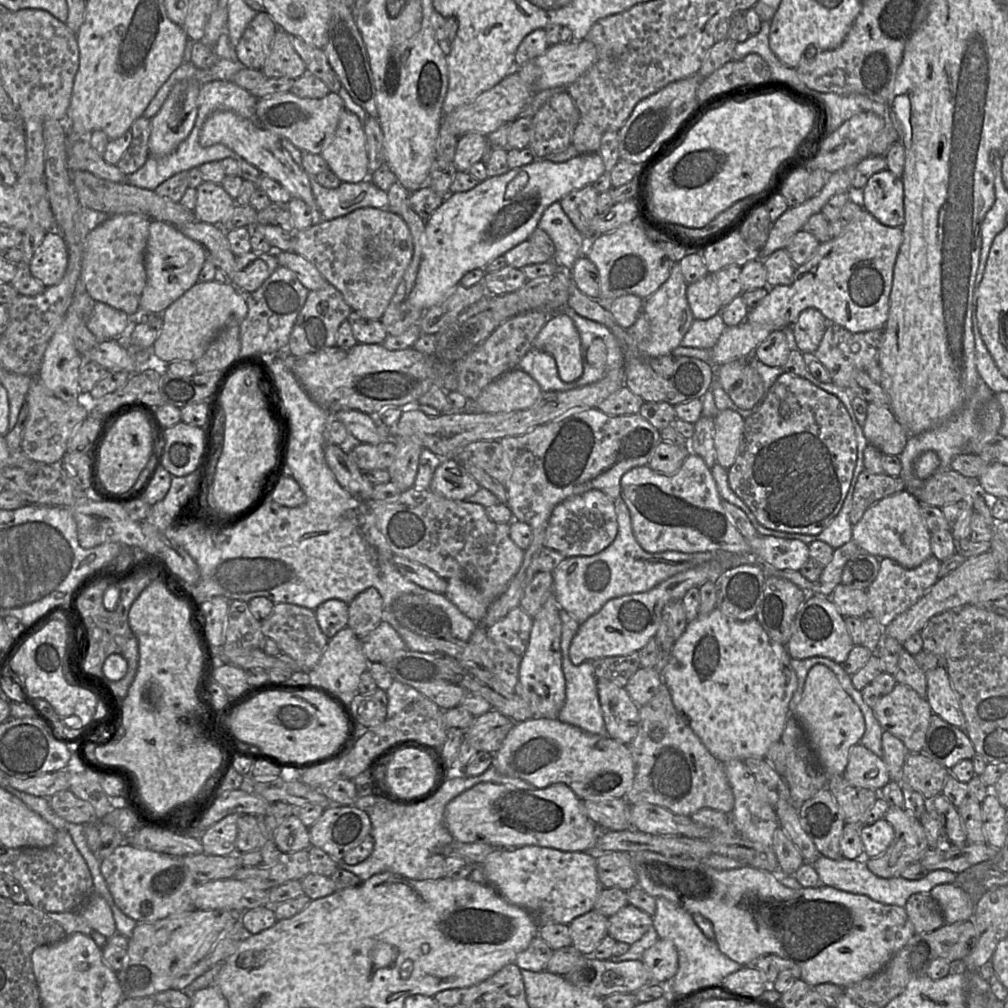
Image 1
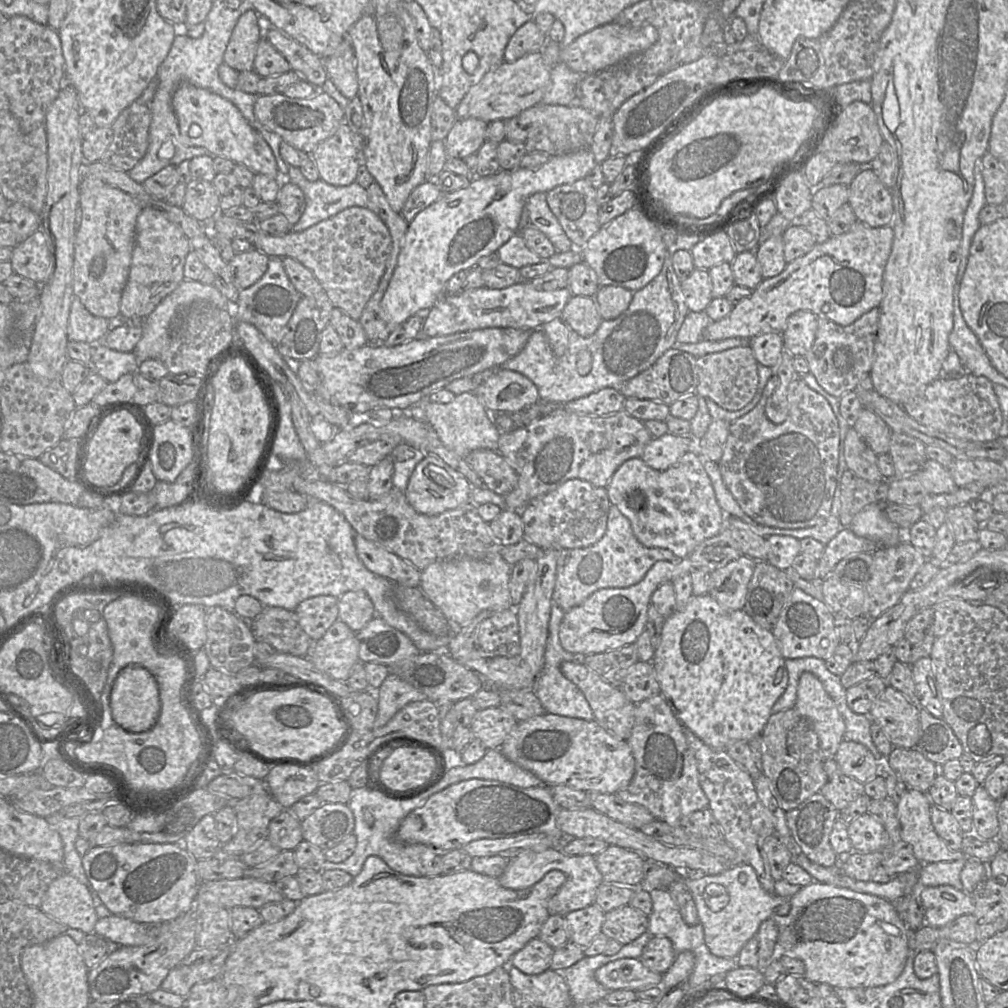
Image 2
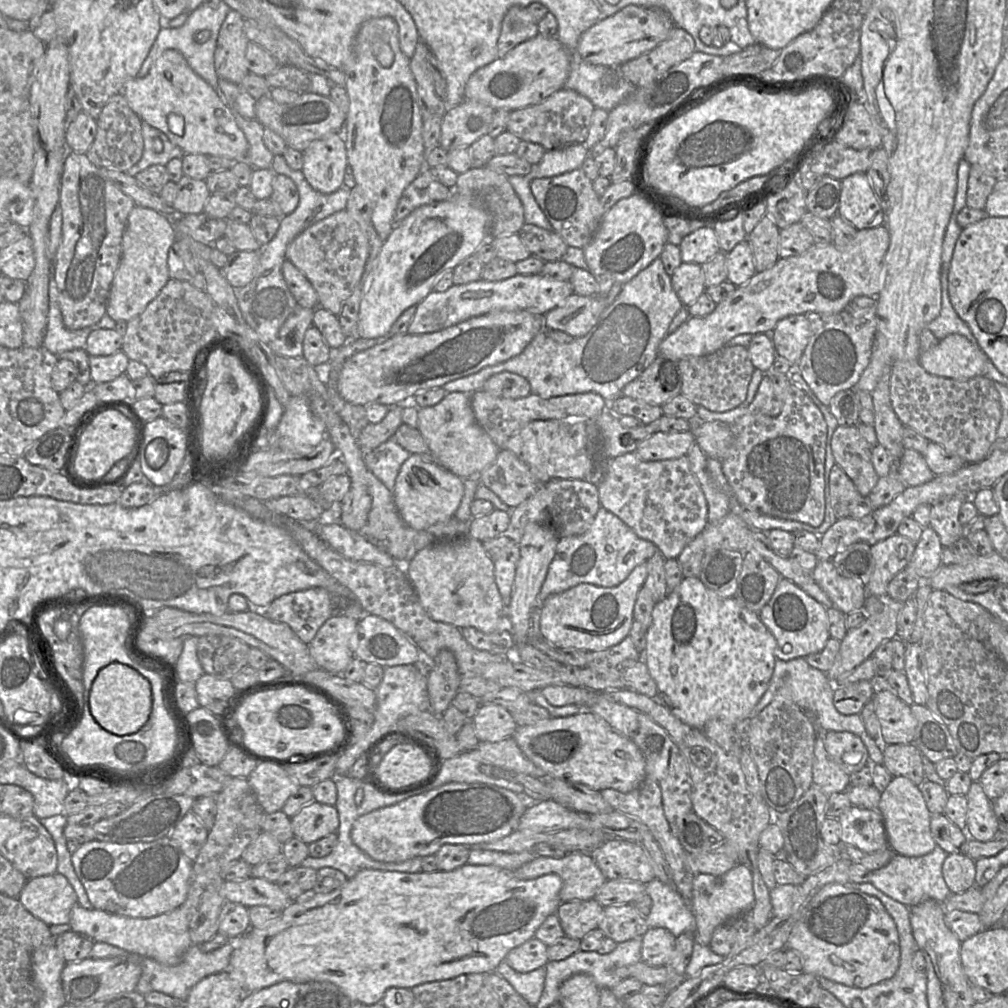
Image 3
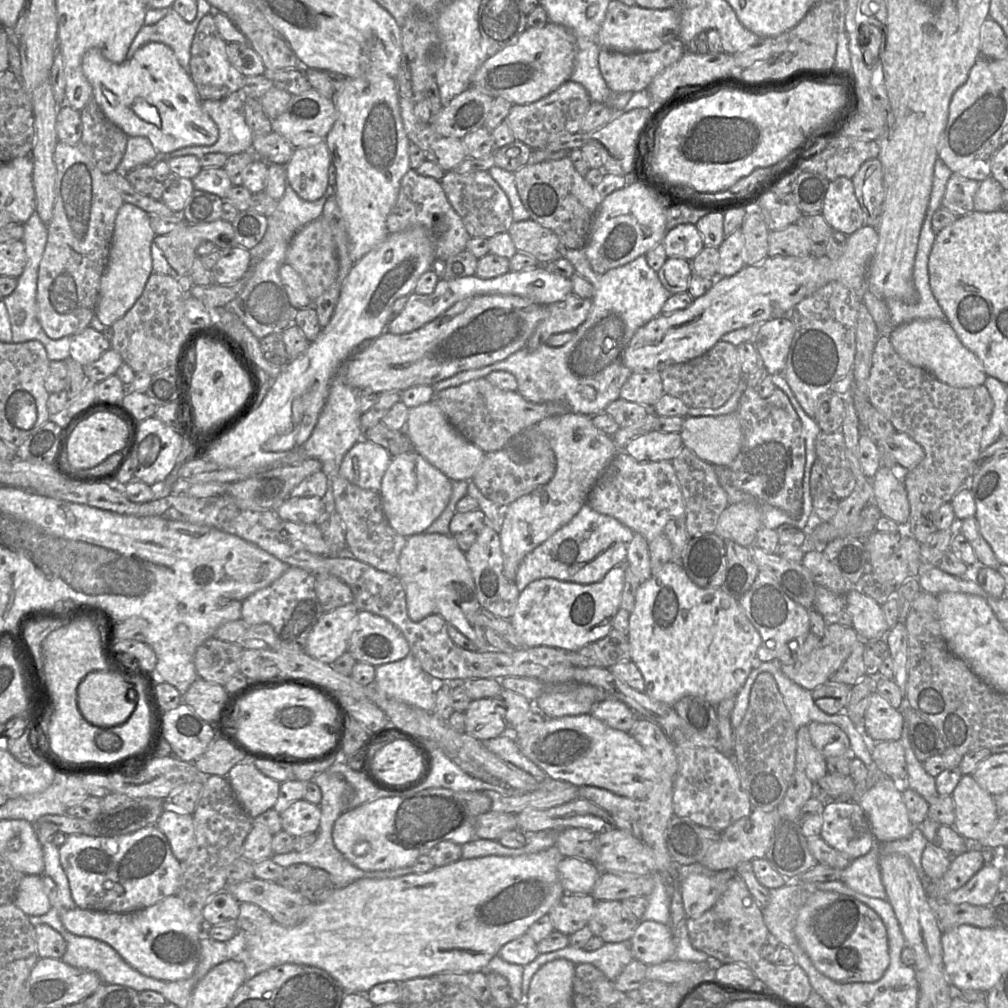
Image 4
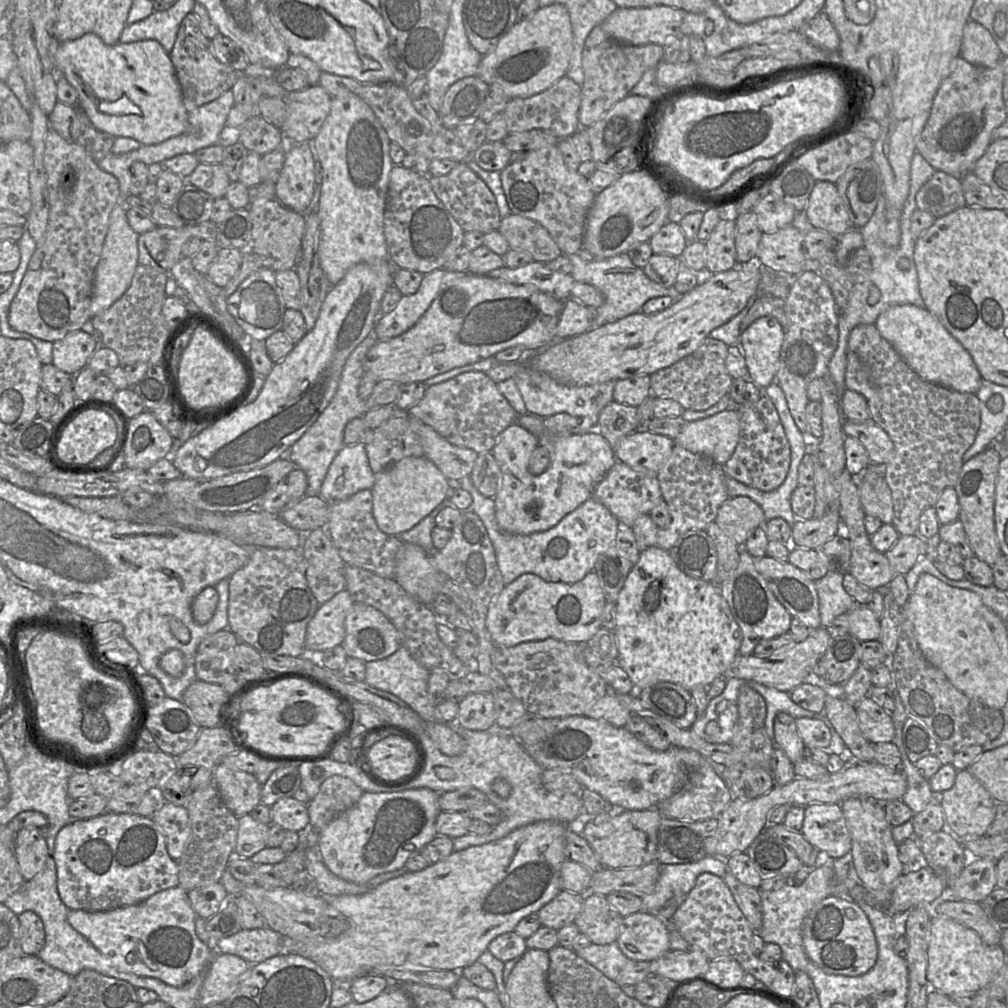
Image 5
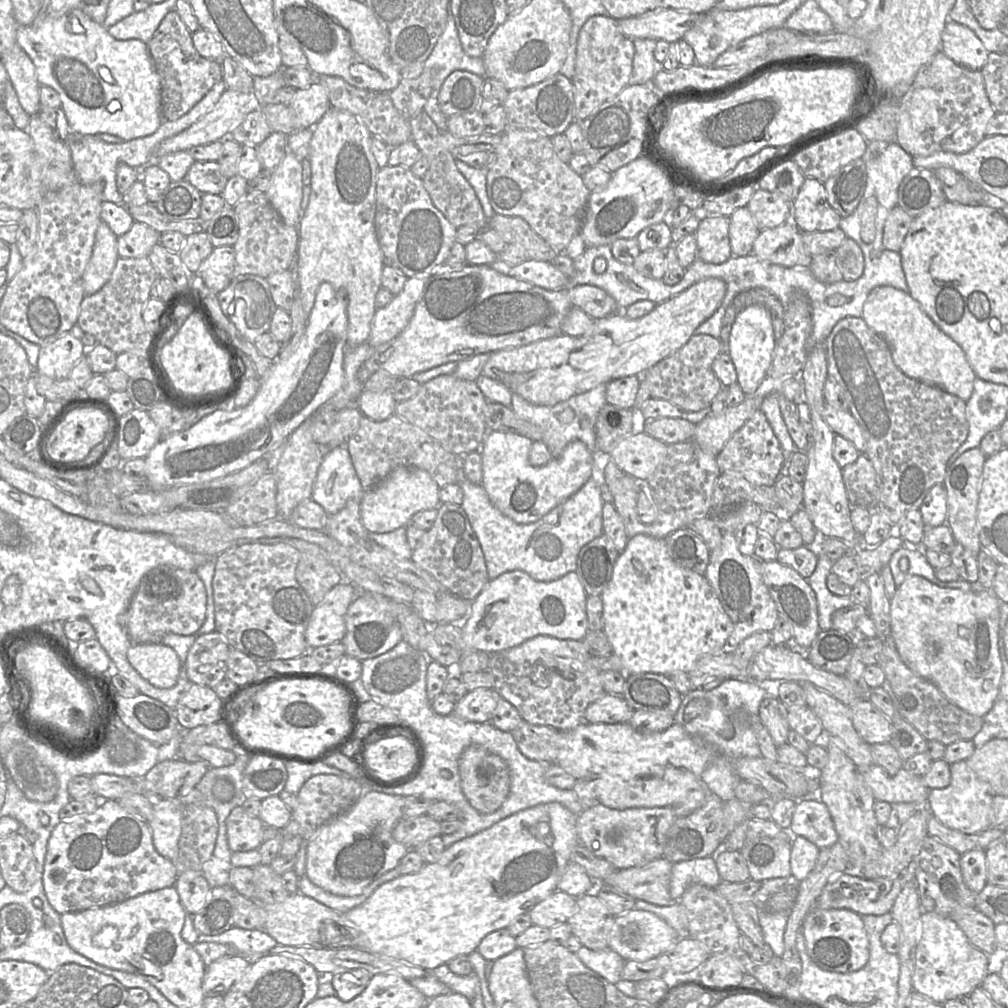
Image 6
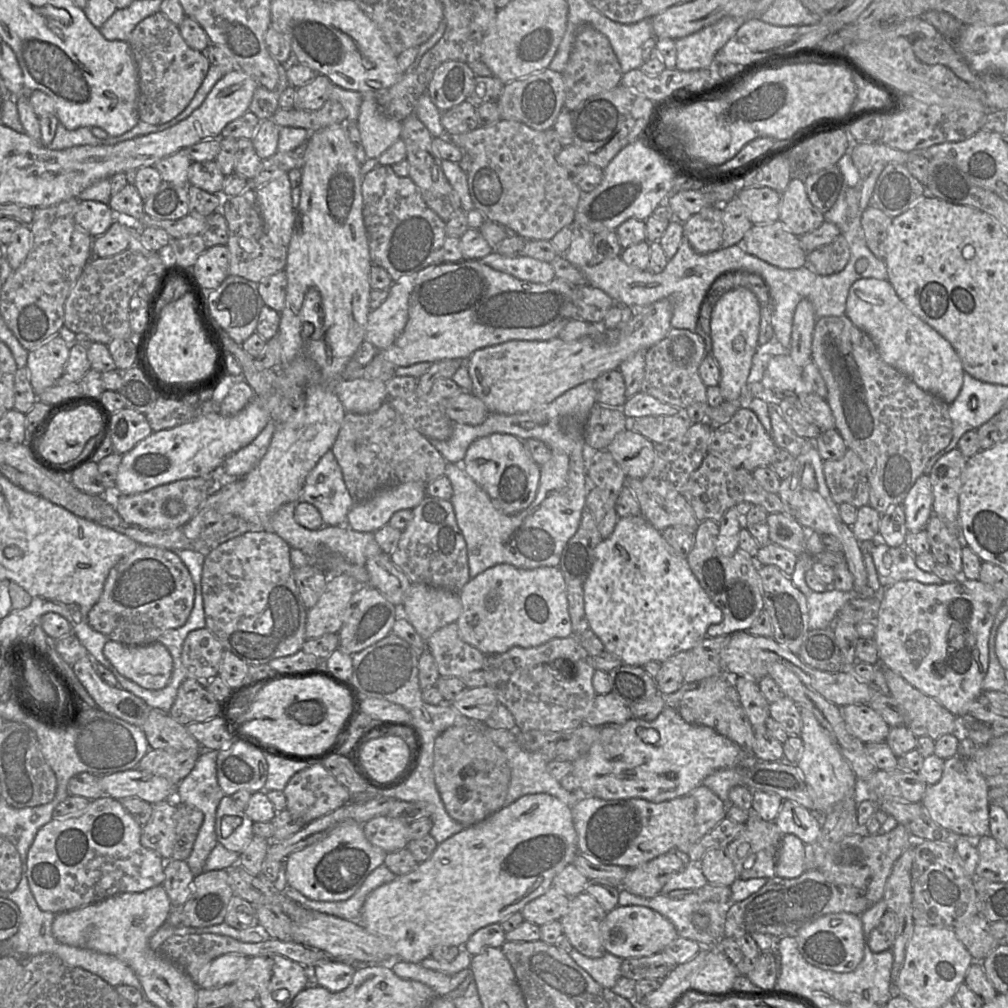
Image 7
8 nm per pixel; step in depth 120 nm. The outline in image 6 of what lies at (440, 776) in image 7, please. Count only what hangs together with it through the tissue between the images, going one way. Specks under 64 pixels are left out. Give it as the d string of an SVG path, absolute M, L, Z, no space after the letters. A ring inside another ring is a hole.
M478 745L467 747L458 761L461 788L469 804L481 814L491 814L506 801L511 787L508 765L498 755Z

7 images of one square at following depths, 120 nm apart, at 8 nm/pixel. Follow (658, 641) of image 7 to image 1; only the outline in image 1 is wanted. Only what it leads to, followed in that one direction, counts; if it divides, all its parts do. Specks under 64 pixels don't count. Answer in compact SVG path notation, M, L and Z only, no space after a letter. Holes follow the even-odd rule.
M718 608L688 622L684 633L673 643L661 677L679 715L722 763L733 759L766 758L770 747L780 741L787 720L792 715L789 703L798 684L786 646L771 639L755 618L732 620Z

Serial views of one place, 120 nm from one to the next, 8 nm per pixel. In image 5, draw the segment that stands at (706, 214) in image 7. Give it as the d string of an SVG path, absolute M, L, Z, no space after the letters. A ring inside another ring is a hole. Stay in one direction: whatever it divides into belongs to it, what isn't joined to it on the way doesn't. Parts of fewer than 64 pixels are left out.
M722 219L705 241L706 270L716 274L737 266L735 220Z

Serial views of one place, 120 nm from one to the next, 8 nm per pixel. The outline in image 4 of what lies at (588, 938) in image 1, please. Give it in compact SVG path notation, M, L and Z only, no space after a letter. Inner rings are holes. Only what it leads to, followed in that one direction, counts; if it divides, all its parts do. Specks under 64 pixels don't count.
M564 894L560 901L547 914L554 930L567 936L587 926L596 900L591 894Z

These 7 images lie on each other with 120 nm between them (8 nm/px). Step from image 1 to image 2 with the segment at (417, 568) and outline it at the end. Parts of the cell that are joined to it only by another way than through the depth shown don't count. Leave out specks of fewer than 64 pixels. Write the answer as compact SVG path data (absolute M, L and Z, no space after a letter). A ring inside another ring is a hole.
M355 534L354 543L359 559L369 571L397 585L419 587L421 571L412 564L359 534Z

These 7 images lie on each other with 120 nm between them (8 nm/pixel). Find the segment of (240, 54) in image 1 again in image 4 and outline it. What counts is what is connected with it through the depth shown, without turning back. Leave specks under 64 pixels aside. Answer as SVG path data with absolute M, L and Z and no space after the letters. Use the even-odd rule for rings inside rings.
M207 14L202 17L193 37L187 69L201 101L222 100L233 93L240 92L242 88L246 77L229 62L226 53L227 44L217 31L213 15Z

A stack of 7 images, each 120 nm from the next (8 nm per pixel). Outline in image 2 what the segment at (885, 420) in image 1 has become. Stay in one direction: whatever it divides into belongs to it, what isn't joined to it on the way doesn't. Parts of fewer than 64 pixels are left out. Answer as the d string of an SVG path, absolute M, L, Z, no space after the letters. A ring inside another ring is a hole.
M863 408L854 429L871 447L875 454L887 454L889 452L892 430L872 411Z

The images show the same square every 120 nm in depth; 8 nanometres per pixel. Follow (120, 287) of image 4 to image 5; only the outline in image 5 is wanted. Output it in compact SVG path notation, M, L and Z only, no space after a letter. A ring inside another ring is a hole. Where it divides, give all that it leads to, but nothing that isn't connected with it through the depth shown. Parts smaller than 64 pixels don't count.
M119 203L110 214L109 228L99 262L96 267L92 298L90 304L90 318L108 309L113 303L122 297L129 288L138 262L138 237L139 235L130 227L127 207Z

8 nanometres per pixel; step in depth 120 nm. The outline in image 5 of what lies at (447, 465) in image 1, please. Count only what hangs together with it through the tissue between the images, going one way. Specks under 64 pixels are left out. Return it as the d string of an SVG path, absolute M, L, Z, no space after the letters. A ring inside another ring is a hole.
M407 457L376 474L371 489L373 516L379 529L388 535L410 530L447 498L449 481L426 457Z

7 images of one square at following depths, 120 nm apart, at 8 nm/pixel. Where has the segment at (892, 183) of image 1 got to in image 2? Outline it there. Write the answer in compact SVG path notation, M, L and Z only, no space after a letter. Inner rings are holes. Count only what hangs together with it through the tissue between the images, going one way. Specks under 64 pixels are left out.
M872 169L862 170L848 189L848 204L858 221L869 227L891 226L894 214L892 193Z

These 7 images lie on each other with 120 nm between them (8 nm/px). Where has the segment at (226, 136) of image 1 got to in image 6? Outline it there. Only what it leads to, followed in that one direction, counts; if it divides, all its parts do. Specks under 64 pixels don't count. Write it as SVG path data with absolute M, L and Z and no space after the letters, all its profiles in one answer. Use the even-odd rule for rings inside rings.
M78 9L66 14L44 12L32 24L19 25L17 43L33 61L40 85L49 86L59 94L61 108L72 133L107 133L129 141L155 133L163 122L160 77L147 43L137 39L116 40L103 25L96 23Z

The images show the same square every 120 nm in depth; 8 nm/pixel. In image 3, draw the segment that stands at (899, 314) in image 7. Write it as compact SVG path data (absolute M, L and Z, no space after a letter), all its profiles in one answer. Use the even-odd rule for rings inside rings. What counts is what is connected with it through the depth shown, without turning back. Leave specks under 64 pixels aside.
M949 334L939 340L934 346L921 351L918 362L929 373L945 378L963 380L976 376L986 376L987 357L982 349L972 344L961 334Z

